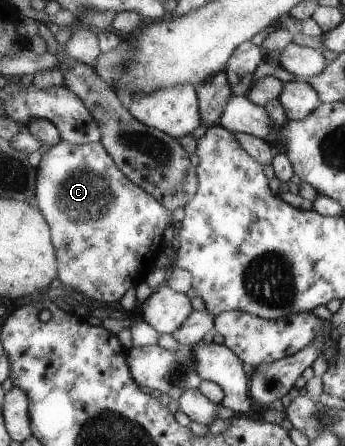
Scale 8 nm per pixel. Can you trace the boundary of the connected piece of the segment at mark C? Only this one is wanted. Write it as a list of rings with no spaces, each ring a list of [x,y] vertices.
[[[61,140],[53,148],[42,151],[42,160],[36,171],[37,181],[35,182],[34,195],[37,199],[37,208],[42,211],[42,214],[47,214],[47,222],[51,222],[51,230],[55,230],[55,246],[59,246],[59,288],[64,291],[70,290],[74,294],[81,292],[85,296],[85,300],[97,300],[97,302],[103,302],[103,304],[118,306],[123,294],[126,294],[127,290],[135,289],[137,284],[141,284],[145,280],[145,276],[152,272],[149,268],[156,268],[155,262],[157,262],[157,256],[159,256],[159,250],[161,250],[161,244],[163,244],[163,232],[169,224],[171,226],[175,224],[173,222],[173,210],[165,208],[151,194],[147,194],[145,188],[139,188],[137,184],[128,180],[117,168],[113,158],[107,154],[107,150],[103,148],[103,144],[100,142],[74,145]]]

